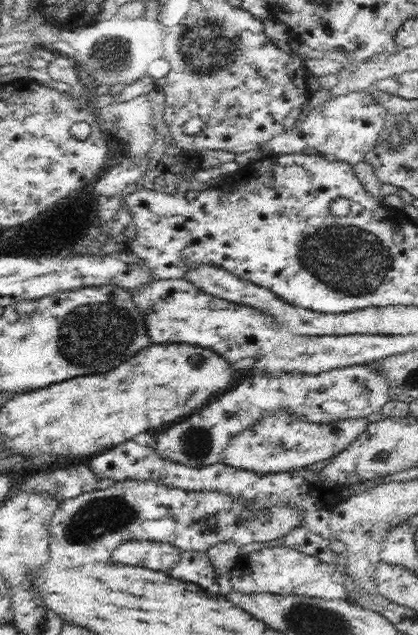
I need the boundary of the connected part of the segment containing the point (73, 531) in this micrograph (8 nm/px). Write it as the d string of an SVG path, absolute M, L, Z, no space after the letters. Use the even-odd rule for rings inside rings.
M149 479L108 482L96 491L63 501L54 510L50 521L50 563L58 569L84 567L94 561L104 563L104 559L128 539L162 539L175 547L207 554L216 543L230 537L232 541L242 541L236 533L238 529L234 529L234 521L238 521L242 510L236 495L218 489L186 490ZM212 529L220 537L198 537Z

